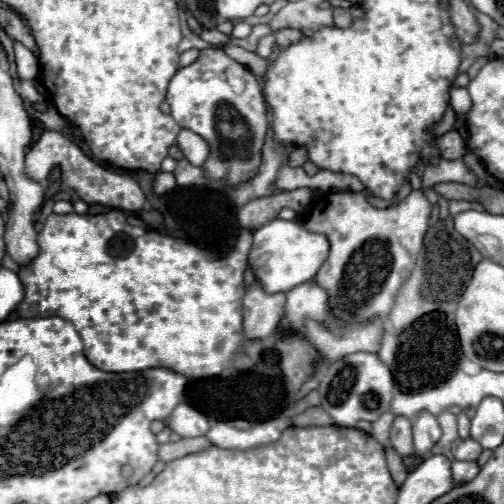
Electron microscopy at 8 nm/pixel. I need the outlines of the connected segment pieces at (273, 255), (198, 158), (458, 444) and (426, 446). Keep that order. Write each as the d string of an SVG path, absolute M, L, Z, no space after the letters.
M275 218L269 224L253 232L253 248L249 252L249 266L257 280L261 280L265 292L289 292L291 288L315 278L323 260L327 258L329 244L323 234L307 232L303 224L295 220Z
M181 130L179 132L177 146L183 152L183 156L189 160L189 164L193 164L193 166L201 166L207 160L207 154L209 154L207 142L191 130Z
M457 438L453 442L453 454L457 460L477 460L481 452L483 452L481 444L473 438L465 438L465 440Z
M421 412L413 420L413 442L415 442L417 456L429 454L429 450L433 448L433 444L439 438L441 438L441 428L439 428L439 422L435 420L435 416L429 412Z

